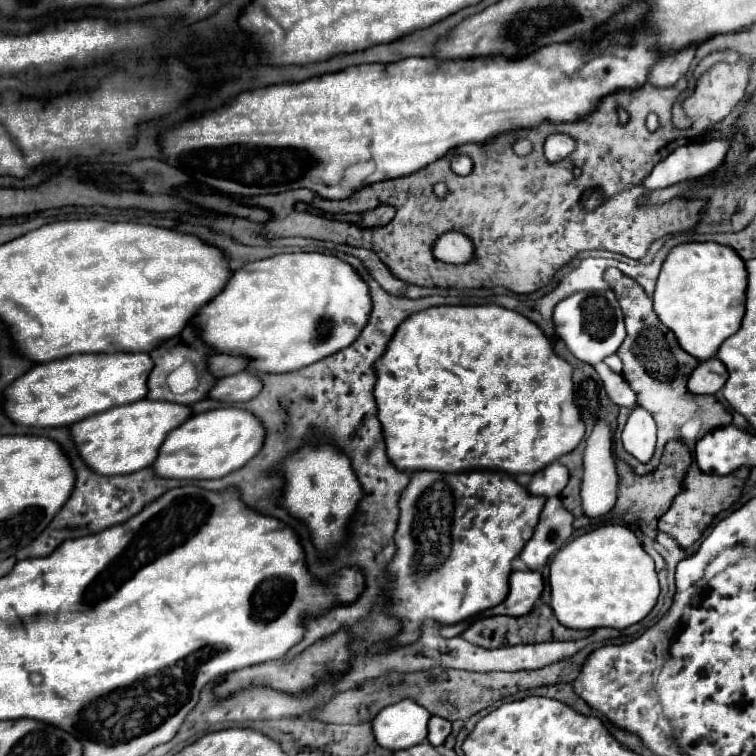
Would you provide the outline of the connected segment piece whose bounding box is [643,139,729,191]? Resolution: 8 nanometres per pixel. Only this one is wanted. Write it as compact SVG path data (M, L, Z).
M709 139L705 145L677 147L667 159L655 165L653 173L645 179L647 189L663 189L687 179L699 179L713 173L725 159L729 141Z

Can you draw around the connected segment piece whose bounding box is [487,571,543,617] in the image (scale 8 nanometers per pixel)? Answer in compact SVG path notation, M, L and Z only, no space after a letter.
M513 571L509 585L507 599L501 605L491 607L487 611L489 615L527 615L543 593L543 575L539 571Z

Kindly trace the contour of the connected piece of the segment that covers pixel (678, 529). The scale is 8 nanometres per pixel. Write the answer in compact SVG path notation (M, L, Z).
M693 463L689 467L689 473L685 475L683 491L675 497L671 509L659 519L659 531L673 537L681 547L691 547L703 535L703 531L711 525L713 517L717 513L729 509L741 497L747 477L749 477L749 467L741 467L739 471L727 475L727 477L711 477L711 475L703 473L697 463Z

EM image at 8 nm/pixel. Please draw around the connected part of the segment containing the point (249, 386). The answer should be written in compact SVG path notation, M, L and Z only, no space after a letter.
M241 371L237 375L217 379L217 383L211 389L213 391L207 393L209 399L223 403L243 403L253 399L257 391L261 391L261 381L257 379L257 375L249 371Z

